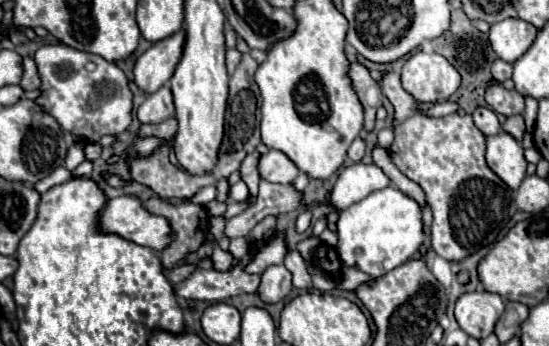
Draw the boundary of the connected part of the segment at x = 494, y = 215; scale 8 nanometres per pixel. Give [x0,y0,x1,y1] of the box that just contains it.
[380,70,514,260]

